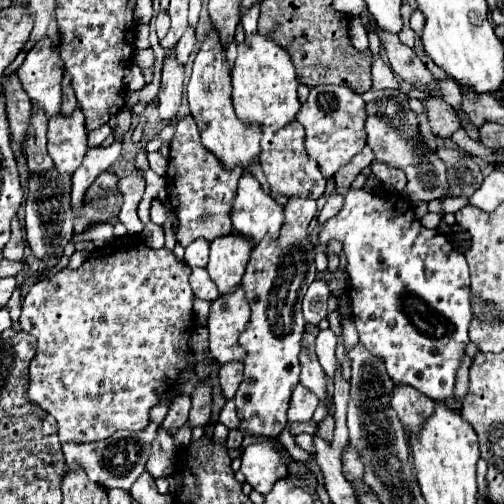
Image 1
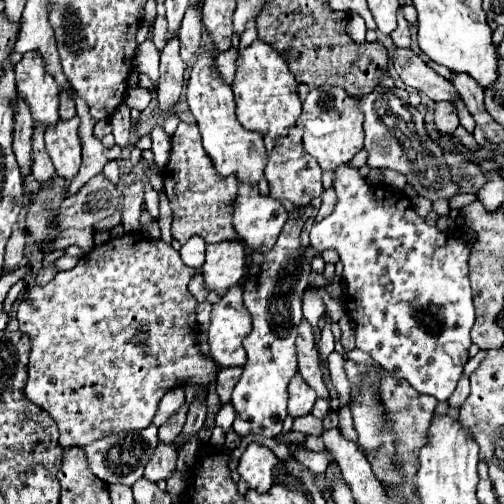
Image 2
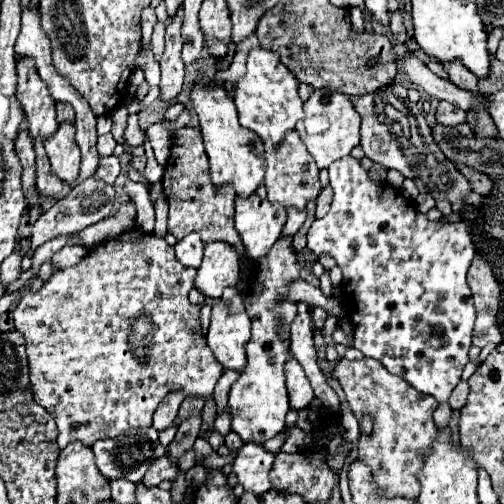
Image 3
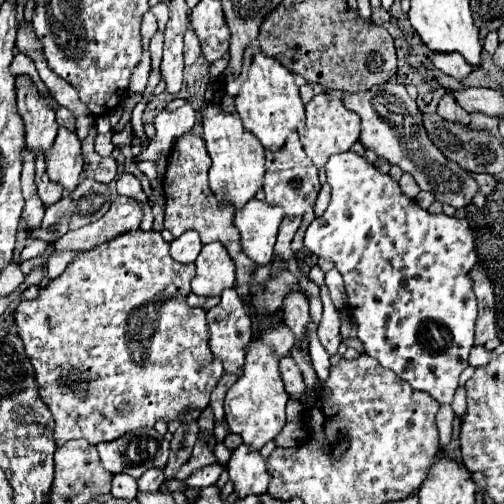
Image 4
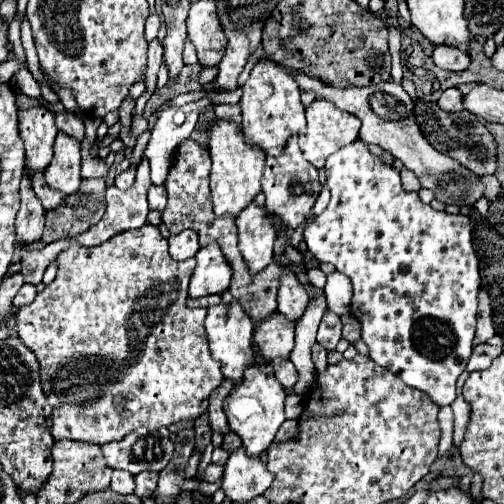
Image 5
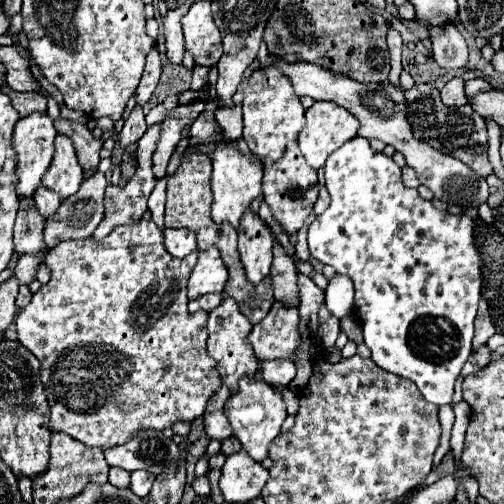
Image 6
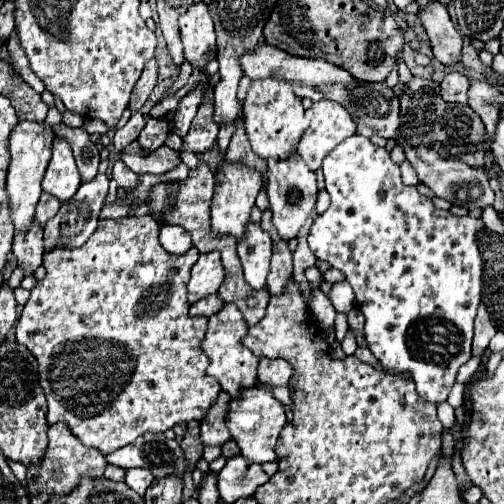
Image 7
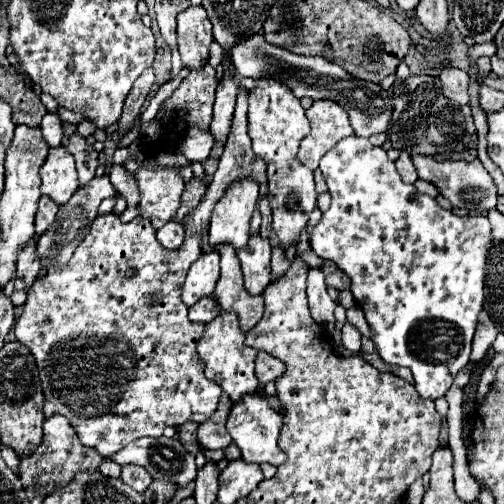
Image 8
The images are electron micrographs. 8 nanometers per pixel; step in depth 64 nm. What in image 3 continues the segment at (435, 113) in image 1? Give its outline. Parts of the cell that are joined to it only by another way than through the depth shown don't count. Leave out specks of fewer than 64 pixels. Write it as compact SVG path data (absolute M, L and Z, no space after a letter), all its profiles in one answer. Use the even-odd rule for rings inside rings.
M440 102L438 110L436 110L436 122L442 126L458 126L466 122L466 112L456 108L454 104L448 102Z

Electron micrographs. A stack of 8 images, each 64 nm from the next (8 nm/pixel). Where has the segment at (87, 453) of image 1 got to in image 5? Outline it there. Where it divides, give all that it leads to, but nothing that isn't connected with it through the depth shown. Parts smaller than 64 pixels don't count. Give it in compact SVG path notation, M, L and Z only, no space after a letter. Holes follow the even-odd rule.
M138 428L134 432L130 432L128 436L124 436L120 442L110 442L100 446L106 464L114 470L126 470L130 474L140 474L144 470L152 470L152 472L160 472L172 458L172 440L164 438L158 434L158 430L150 432L148 428Z

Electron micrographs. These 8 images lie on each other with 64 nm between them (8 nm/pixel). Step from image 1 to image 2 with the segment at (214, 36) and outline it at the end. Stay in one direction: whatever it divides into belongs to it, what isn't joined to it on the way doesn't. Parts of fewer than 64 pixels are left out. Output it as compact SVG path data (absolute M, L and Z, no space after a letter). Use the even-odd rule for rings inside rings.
M212 52L198 54L190 72L186 96L188 96L190 112L194 114L200 134L202 134L202 146L212 158L218 174L222 178L236 174L238 182L258 182L264 174L264 152L266 152L262 144L262 134L248 132L246 128L238 124L238 118L234 114L232 88L220 76L216 68L216 56Z

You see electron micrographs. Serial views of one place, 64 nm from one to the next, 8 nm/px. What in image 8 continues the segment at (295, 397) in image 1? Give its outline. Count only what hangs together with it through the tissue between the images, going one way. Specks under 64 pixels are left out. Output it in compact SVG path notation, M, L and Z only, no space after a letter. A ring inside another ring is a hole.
M266 352L258 354L256 360L256 376L260 380L260 386L268 384L268 382L276 382L286 370L286 364L282 360L276 360L274 356L268 356Z

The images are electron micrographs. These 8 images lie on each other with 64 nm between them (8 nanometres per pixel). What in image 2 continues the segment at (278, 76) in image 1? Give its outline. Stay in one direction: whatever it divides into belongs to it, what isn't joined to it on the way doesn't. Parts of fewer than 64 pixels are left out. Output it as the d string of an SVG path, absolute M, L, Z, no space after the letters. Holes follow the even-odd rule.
M256 38L248 48L242 50L232 84L234 100L236 100L236 116L240 124L246 130L256 130L262 134L266 132L276 134L284 128L294 126L302 112L296 86L298 82L294 80L294 74L290 72L284 56L266 42L262 42L260 38Z

